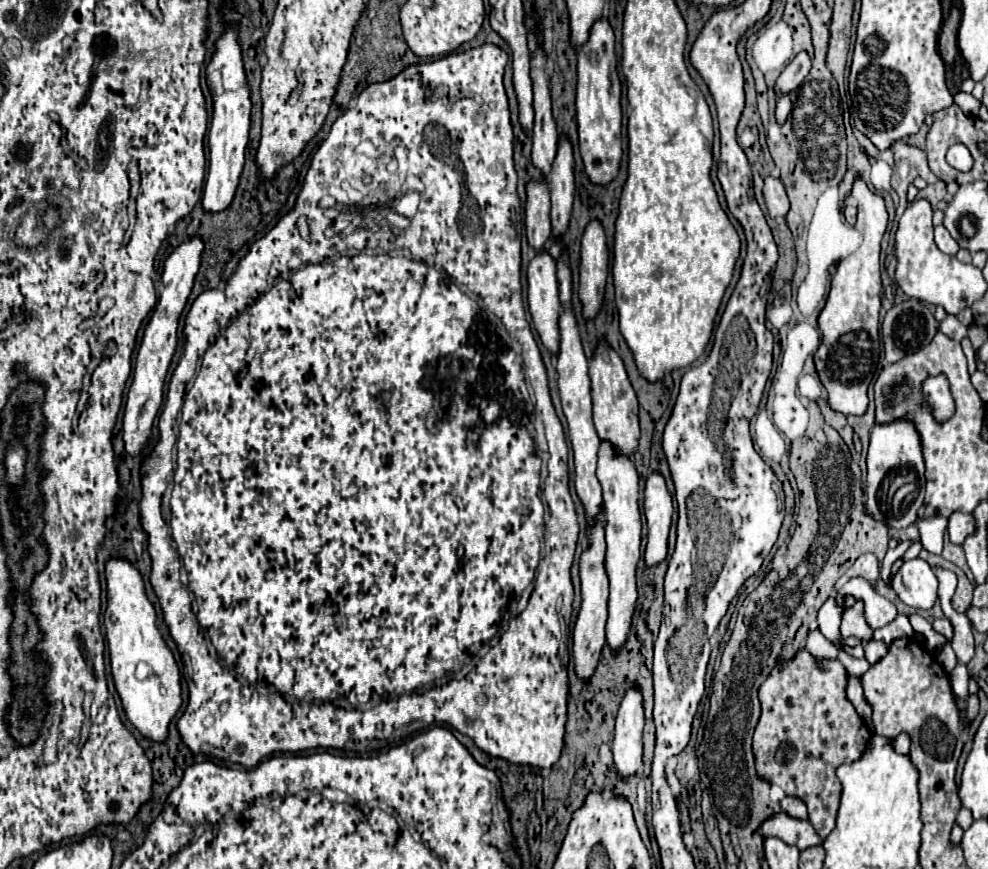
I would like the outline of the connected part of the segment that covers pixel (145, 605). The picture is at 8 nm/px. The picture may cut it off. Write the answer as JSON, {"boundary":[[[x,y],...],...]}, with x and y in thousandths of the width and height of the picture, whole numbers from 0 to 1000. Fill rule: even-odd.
{"boundary":[[[113,641],[107,648],[109,696],[105,722],[113,761],[113,779],[130,830],[156,853],[166,853],[170,834],[184,811],[182,772],[174,749],[158,722],[158,703],[148,687],[142,657],[126,641]]]}

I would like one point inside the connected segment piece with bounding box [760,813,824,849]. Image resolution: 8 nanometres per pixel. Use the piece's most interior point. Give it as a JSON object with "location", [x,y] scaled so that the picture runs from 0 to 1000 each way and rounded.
{"location":[811,960]}

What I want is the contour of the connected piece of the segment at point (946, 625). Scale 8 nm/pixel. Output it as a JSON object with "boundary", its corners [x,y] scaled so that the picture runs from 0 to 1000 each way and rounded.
{"boundary":[[[951,710],[951,712],[945,712],[943,715],[943,722],[947,728],[953,728],[957,735],[964,735],[964,719],[957,710]]]}

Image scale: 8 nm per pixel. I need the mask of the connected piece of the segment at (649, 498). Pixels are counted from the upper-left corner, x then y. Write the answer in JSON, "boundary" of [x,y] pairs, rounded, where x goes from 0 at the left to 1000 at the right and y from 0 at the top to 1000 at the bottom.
{"boundary":[[[658,544],[652,563],[652,593],[656,604],[656,620],[652,634],[654,652],[670,648],[676,639],[676,613],[680,602],[680,572],[668,544]]]}

